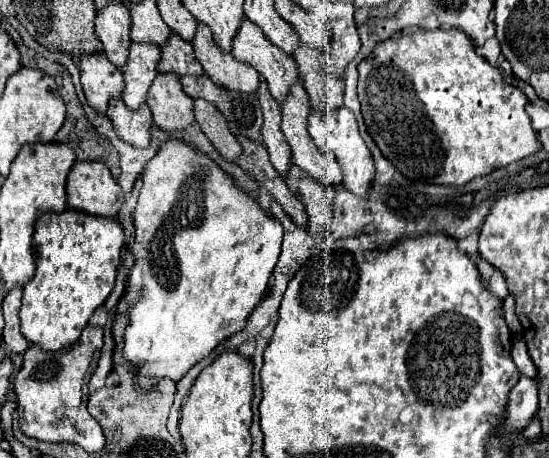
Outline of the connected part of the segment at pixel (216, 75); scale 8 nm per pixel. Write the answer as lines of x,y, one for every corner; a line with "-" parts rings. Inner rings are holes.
198,23
196,35
192,39
192,47
196,59
204,67
204,73
212,77
214,83
234,91
244,91
252,95
256,93
260,83
260,73
256,73
252,65
238,61
234,59
232,53
220,49
212,37
212,31
204,23

